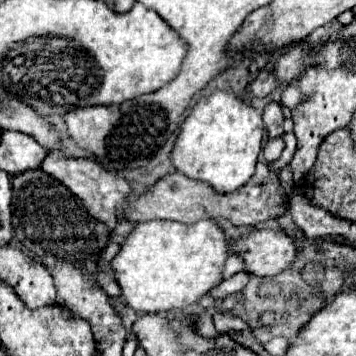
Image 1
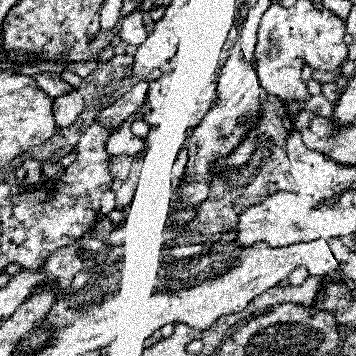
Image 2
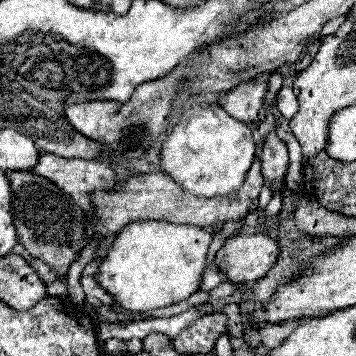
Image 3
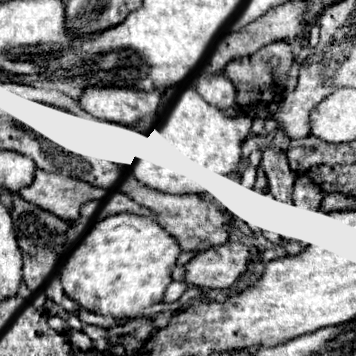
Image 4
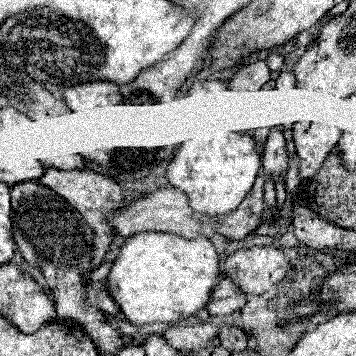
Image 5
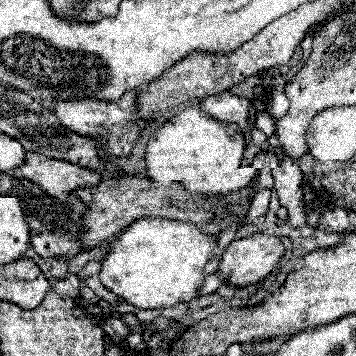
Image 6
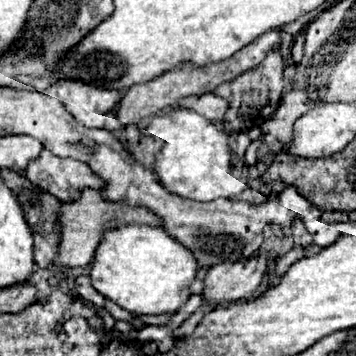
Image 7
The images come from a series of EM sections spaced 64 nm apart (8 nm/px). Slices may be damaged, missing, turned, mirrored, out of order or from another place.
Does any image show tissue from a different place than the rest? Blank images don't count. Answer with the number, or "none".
2

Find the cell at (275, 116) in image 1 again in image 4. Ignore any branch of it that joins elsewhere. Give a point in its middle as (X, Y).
(281, 181)

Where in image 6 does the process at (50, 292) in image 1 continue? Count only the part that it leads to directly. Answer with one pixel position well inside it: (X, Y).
(22, 283)

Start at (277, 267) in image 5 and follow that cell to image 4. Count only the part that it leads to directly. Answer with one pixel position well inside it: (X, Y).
(217, 269)

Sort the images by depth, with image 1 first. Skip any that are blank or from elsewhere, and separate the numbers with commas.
1, 5, 3, 6, 4, 7

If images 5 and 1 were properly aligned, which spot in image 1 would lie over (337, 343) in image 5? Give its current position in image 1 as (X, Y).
(336, 332)

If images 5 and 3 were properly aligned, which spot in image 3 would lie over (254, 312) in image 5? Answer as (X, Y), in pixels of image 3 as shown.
(253, 296)

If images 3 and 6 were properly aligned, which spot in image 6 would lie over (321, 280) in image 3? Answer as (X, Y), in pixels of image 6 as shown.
(331, 278)

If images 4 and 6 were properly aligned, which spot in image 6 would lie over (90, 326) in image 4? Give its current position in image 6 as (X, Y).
(123, 315)

